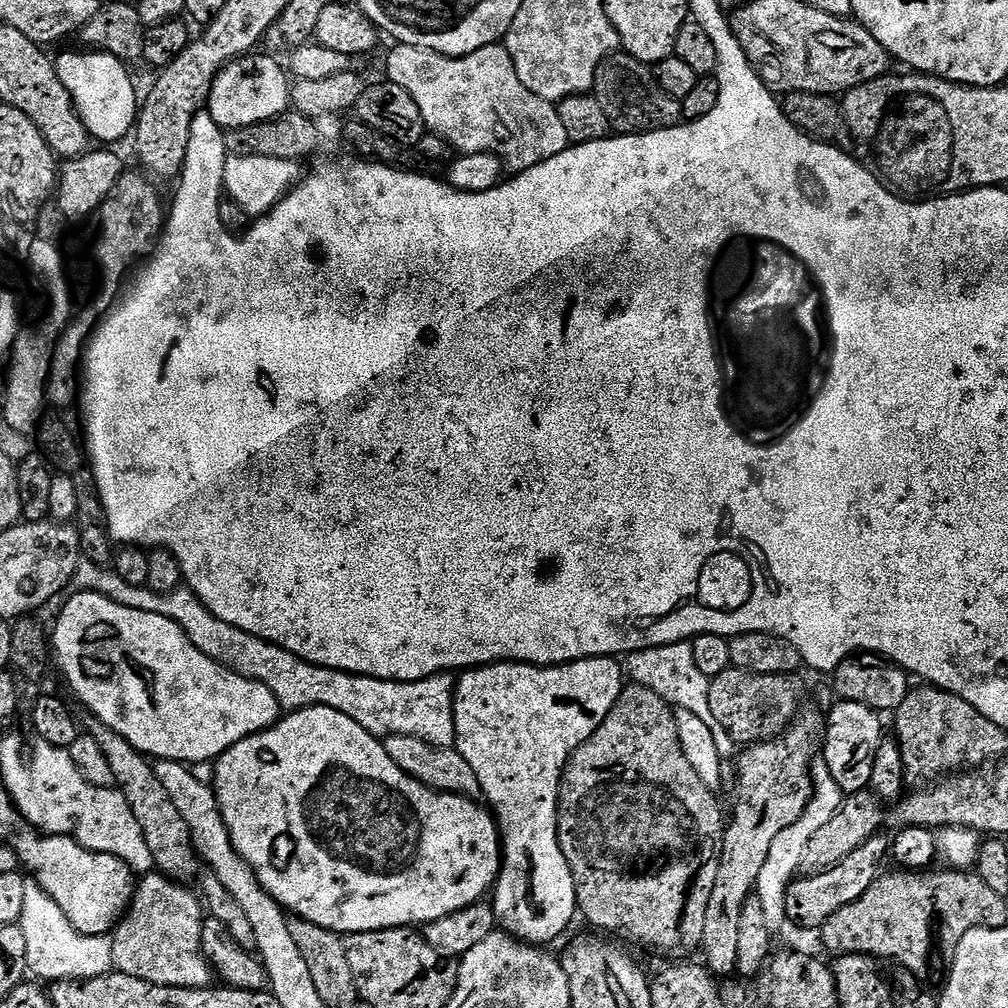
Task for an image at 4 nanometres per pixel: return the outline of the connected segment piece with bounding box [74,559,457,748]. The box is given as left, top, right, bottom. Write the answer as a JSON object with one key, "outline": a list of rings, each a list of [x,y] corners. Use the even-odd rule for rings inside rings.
{"outline":[[[81,559],[77,566],[74,584],[82,592],[101,592],[106,598],[110,598],[110,602],[118,602],[118,606],[130,606],[130,610],[157,612],[170,618],[170,622],[178,622],[186,638],[190,638],[190,642],[194,642],[194,646],[198,646],[202,654],[206,654],[223,668],[266,686],[266,690],[270,690],[270,694],[278,698],[281,709],[326,706],[330,710],[338,710],[338,714],[354,718],[354,722],[358,722],[362,730],[377,738],[406,734],[435,748],[456,747],[457,677],[451,672],[439,672],[425,680],[398,682],[355,676],[349,672],[314,666],[268,640],[214,618],[214,614],[206,610],[204,603],[196,599],[187,586],[160,596],[147,586],[130,586],[130,582],[122,582],[116,572],[105,570],[101,565],[91,564],[85,559]]]}

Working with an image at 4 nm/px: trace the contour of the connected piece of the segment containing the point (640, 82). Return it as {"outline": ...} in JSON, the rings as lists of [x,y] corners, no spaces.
{"outline":[[[623,50],[608,55],[598,66],[591,95],[595,96],[598,106],[602,106],[616,134],[639,136],[642,132],[674,128],[682,120],[680,101],[658,86],[655,71]]]}

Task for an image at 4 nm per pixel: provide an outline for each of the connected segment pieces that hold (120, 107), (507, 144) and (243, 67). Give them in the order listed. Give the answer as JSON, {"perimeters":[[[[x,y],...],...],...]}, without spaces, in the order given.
{"perimeters":[[[[99,50],[64,52],[55,57],[56,73],[62,78],[62,86],[72,99],[72,107],[82,118],[89,137],[93,141],[105,140],[112,146],[115,140],[133,131],[138,115],[138,96],[132,85],[132,76],[127,72],[125,61]]],[[[402,43],[395,47],[388,56],[387,79],[418,102],[425,129],[438,134],[457,153],[492,152],[506,161],[509,173],[515,174],[569,148],[556,104],[538,98],[534,90],[526,90],[503,43],[482,46],[482,50],[465,56],[443,56],[429,48]]],[[[249,54],[231,60],[216,73],[212,89],[208,95],[206,111],[223,130],[254,126],[255,123],[272,120],[289,111],[290,76],[280,69],[275,55]]]]}

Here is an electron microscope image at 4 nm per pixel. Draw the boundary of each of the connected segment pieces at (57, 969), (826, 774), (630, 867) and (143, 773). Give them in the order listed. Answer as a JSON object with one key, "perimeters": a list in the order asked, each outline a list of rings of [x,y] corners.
{"perimeters":[[[[35,882],[25,883],[24,909],[18,923],[26,934],[28,971],[33,977],[41,976],[36,978],[48,980],[47,982],[89,980],[113,971],[111,935],[87,936],[74,930],[66,914],[62,914],[62,910],[54,906],[51,898]]],[[[813,759],[812,801],[806,806],[802,818],[798,818],[798,822],[794,822],[794,826],[782,830],[782,834],[778,834],[778,838],[774,838],[774,846],[770,846],[770,854],[766,854],[766,862],[758,874],[758,882],[754,889],[754,895],[762,902],[762,910],[766,910],[766,926],[772,933],[780,934],[784,924],[789,923],[786,914],[786,890],[791,886],[793,880],[797,879],[798,873],[801,871],[806,846],[810,843],[810,838],[814,838],[814,833],[817,830],[822,830],[822,826],[826,826],[826,822],[830,822],[830,818],[834,818],[834,814],[838,814],[845,799],[845,792],[838,786],[838,782],[834,782],[824,759]]],[[[629,683],[621,692],[618,702],[614,702],[614,710],[606,714],[602,726],[572,752],[568,765],[560,779],[560,807],[556,809],[556,825],[558,826],[558,842],[562,854],[566,854],[566,862],[570,866],[570,874],[576,883],[576,906],[581,917],[585,916],[596,928],[605,928],[608,932],[620,931],[629,936],[636,944],[644,948],[653,948],[656,952],[676,952],[679,948],[699,949],[704,942],[706,926],[706,902],[710,902],[710,890],[714,890],[714,878],[718,878],[718,862],[720,847],[724,841],[726,816],[720,813],[720,804],[716,801],[717,793],[698,778],[694,766],[682,754],[682,742],[678,742],[678,726],[674,709],[654,690],[646,690],[646,686]]],[[[92,718],[89,721],[88,728],[86,724],[87,735],[93,736],[98,746],[102,746],[102,754],[106,754],[106,763],[114,773],[114,787],[122,794],[122,798],[126,798],[138,826],[142,826],[142,838],[146,846],[150,846],[150,858],[155,871],[169,880],[195,881],[198,876],[198,857],[192,845],[192,835],[182,814],[178,814],[174,802],[170,802],[170,794],[166,794],[162,782],[158,782],[158,774],[149,757],[130,746],[130,742],[126,742],[126,738],[120,734],[114,734],[114,730],[107,728],[101,720]]]]}

